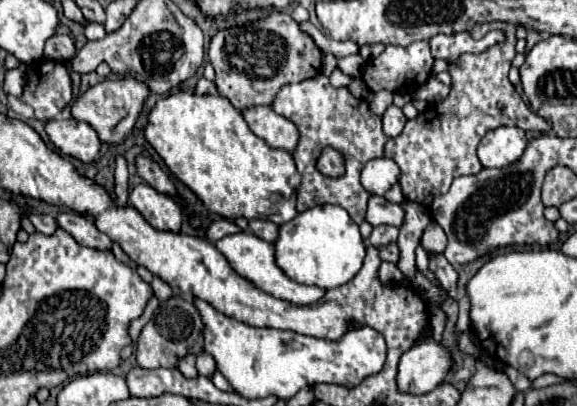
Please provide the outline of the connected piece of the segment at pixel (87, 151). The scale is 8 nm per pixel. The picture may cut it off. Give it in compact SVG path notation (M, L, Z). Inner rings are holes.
M51 119L45 125L49 141L67 157L75 157L83 163L91 163L99 149L101 141L97 133L83 121L75 119Z

